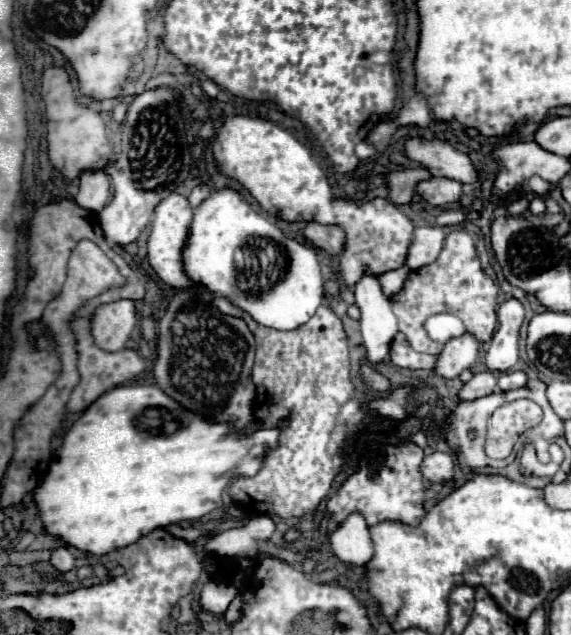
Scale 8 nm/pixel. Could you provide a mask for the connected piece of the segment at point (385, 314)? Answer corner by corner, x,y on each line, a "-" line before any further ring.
365,272
355,284
355,302
361,310
361,334
367,348
367,358
373,364
385,362
397,328
397,318
391,312
389,298
385,298
379,276

